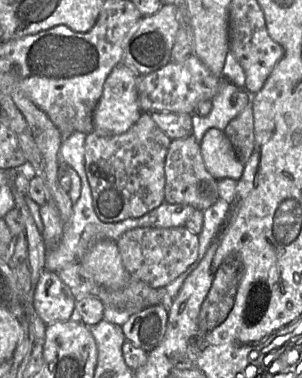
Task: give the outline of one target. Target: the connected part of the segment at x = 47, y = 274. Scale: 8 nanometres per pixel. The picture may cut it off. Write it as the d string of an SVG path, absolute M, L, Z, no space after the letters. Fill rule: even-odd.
M43 269L34 291L34 309L50 325L67 321L75 315L76 299L57 272Z

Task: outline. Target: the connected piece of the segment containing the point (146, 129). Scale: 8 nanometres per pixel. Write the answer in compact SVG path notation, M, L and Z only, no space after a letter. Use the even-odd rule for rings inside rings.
M142 113L139 119L126 132L120 135L106 136L92 131L86 136L84 148L85 172L91 188L93 208L100 220L113 223L127 218L141 217L165 202L165 159L170 143L171 139L156 125L150 113Z

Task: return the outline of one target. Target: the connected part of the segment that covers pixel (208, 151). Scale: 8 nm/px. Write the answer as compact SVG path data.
M210 128L200 143L201 154L207 171L217 180L231 178L238 181L244 169L223 130Z

